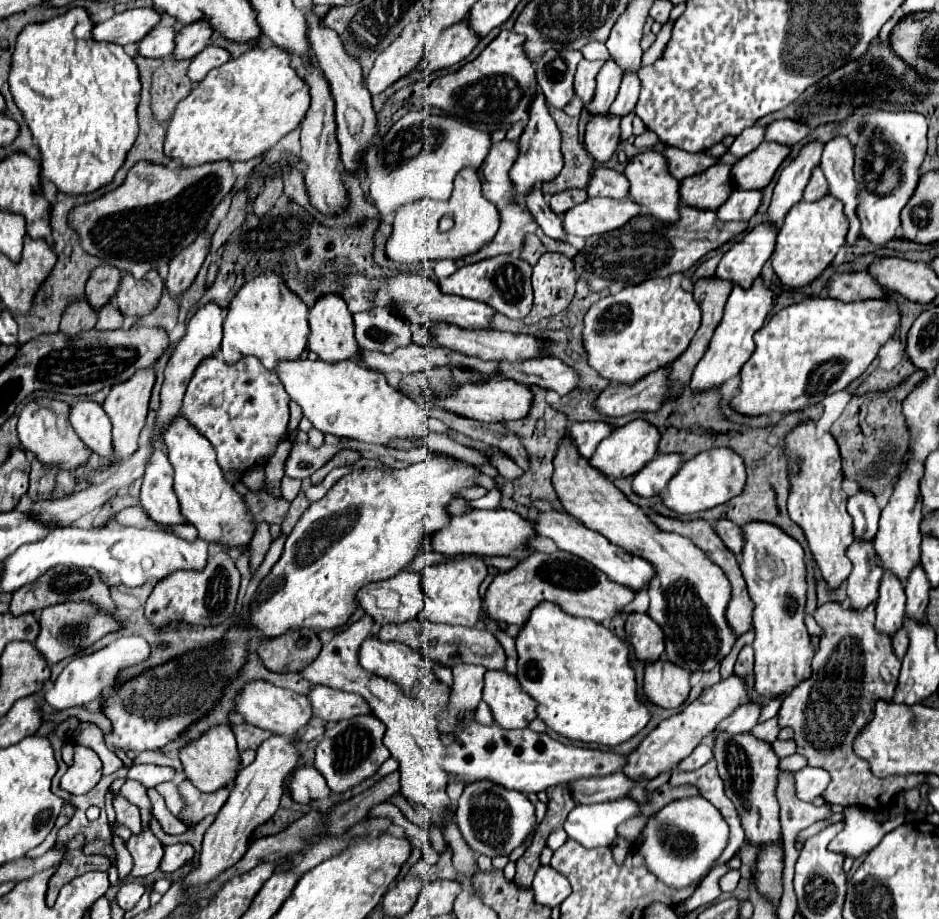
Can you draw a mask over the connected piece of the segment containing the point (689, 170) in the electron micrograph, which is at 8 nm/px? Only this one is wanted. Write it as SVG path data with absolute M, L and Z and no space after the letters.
M666 146L666 148L662 150L662 154L664 154L666 162L668 162L668 172L670 172L674 178L678 178L678 180L682 180L682 178L686 178L686 176L692 176L692 174L698 174L698 172L702 172L702 170L706 170L708 166L712 166L712 164L718 162L716 158L706 156L706 154L702 154L702 152L692 154L692 152L684 152L684 150L680 150L680 148L674 148L674 146L672 146L672 148Z

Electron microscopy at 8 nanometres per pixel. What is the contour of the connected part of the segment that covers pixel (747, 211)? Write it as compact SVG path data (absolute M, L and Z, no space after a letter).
M734 190L728 196L728 200L716 210L716 214L722 222L728 222L728 220L748 222L758 210L760 200L762 200L762 194L758 190Z

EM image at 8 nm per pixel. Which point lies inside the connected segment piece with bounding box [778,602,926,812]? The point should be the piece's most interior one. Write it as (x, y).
(855, 665)

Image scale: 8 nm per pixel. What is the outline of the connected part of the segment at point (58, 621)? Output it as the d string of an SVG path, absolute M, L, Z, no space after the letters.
M64 602L56 606L48 606L40 614L40 636L36 640L36 648L44 656L48 664L56 664L64 660L66 656L78 654L78 650L84 650L92 646L96 640L100 640L104 634L116 630L118 624L108 612L100 612L96 606L90 606L88 602Z

